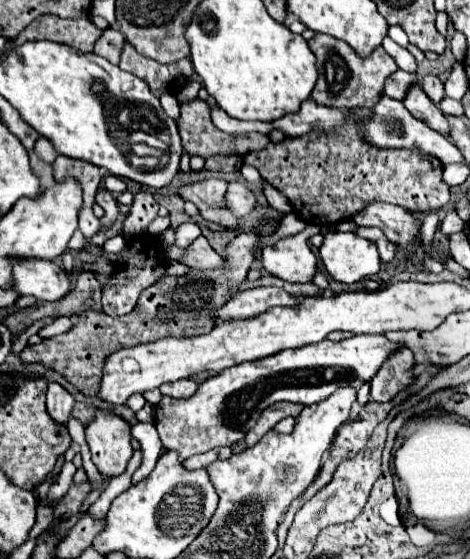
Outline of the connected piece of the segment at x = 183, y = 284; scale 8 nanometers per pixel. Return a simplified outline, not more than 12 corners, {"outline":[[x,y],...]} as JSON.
{"outline":[[240,233],[226,265],[166,277],[124,317],[84,311],[26,347],[86,397],[108,355],[208,333],[246,279],[262,235]]}

